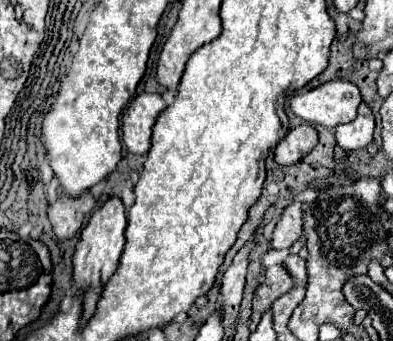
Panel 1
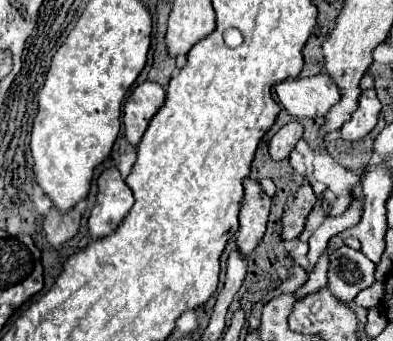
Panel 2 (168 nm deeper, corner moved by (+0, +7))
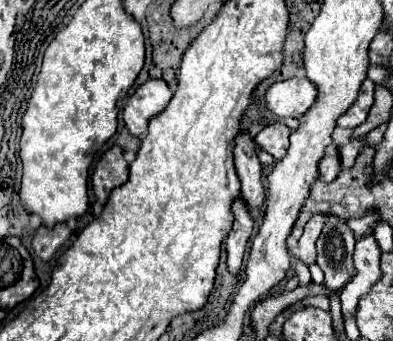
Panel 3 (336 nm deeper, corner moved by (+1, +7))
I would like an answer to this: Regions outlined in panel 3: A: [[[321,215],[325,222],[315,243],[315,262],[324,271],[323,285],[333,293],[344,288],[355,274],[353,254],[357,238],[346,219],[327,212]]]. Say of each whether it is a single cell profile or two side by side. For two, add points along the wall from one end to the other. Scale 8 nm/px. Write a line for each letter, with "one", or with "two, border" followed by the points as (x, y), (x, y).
A: one

